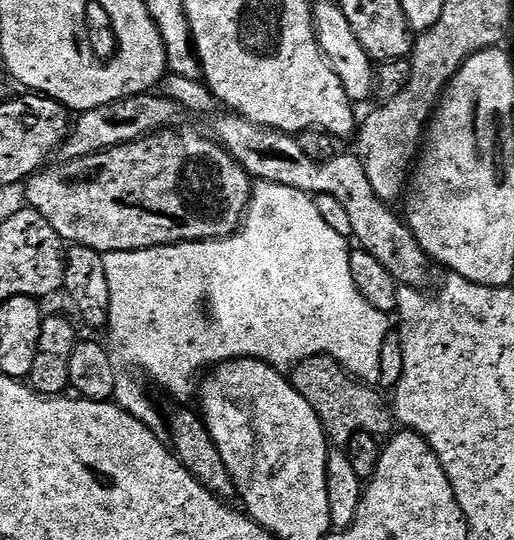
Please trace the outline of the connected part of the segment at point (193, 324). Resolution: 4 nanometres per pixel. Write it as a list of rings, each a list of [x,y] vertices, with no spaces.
[[[266,180],[252,185],[252,196],[249,208],[240,228],[233,236],[225,240],[203,240],[193,243],[165,244],[161,248],[144,248],[138,252],[107,252],[104,253],[105,269],[107,270],[107,286],[111,290],[111,306],[109,307],[108,335],[113,335],[112,347],[117,347],[116,355],[142,368],[159,387],[170,392],[177,400],[194,399],[199,388],[197,372],[212,370],[228,360],[262,360],[278,370],[292,370],[312,356],[329,356],[337,361],[350,376],[370,386],[376,385],[380,378],[379,360],[383,342],[391,333],[390,317],[384,312],[375,310],[359,294],[355,286],[355,278],[351,278],[351,262],[349,253],[351,244],[344,240],[331,225],[325,221],[323,213],[317,209],[318,201],[308,192],[291,190],[291,186],[279,186]]]

